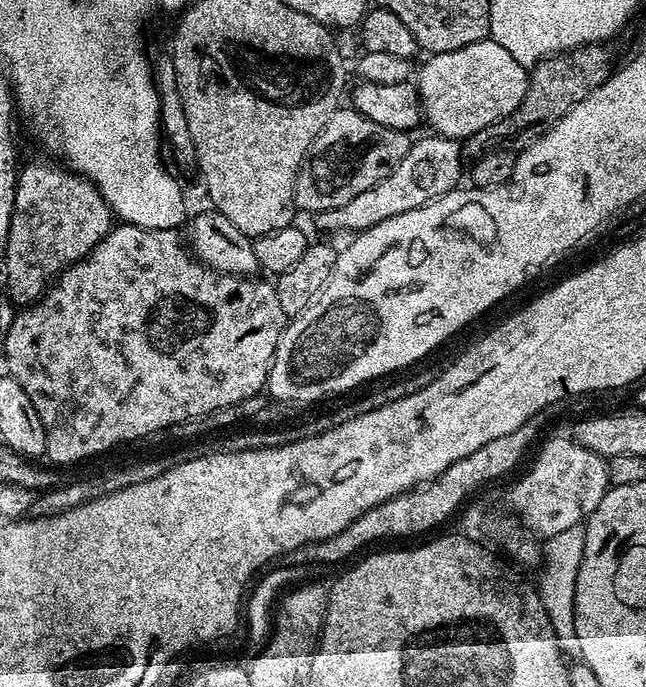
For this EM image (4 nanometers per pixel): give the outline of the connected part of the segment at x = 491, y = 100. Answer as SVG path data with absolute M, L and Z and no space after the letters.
M491 38L479 40L470 46L462 46L462 50L438 52L427 57L428 61L418 68L418 91L423 119L429 124L431 131L438 136L451 140L467 141L469 136L478 134L478 130L486 130L486 126L496 124L502 118L514 114L518 106L526 98L529 69L516 61L510 50L498 46Z

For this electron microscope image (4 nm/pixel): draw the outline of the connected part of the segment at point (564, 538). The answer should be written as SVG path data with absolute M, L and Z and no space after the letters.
M580 524L570 526L570 530L547 537L544 544L544 569L540 572L538 591L540 601L546 610L546 618L550 618L550 626L554 626L554 638L558 638L558 646L565 657L579 657L578 630L574 626L574 590L578 578L578 566L582 566L582 550L586 546L586 534Z

